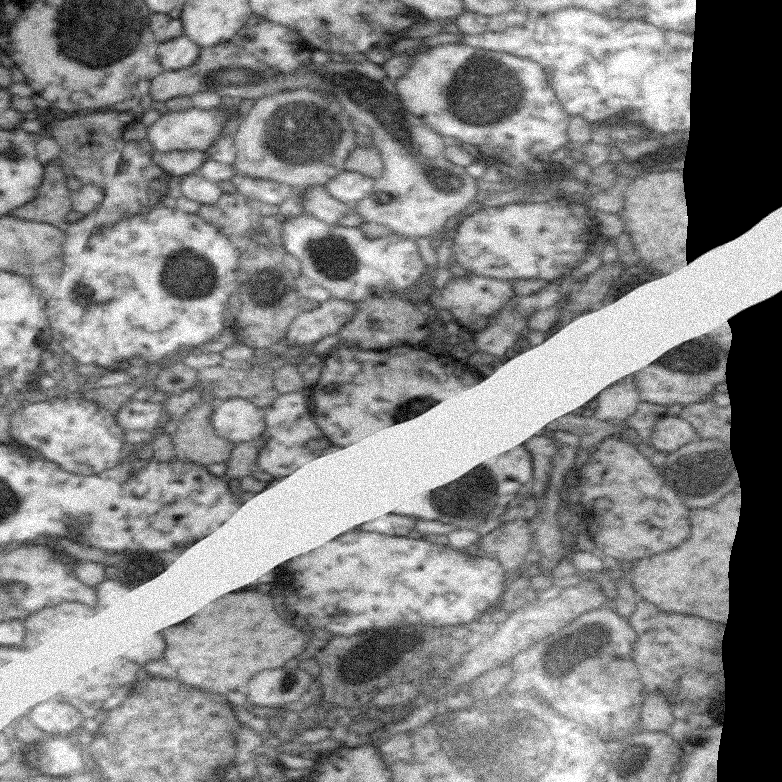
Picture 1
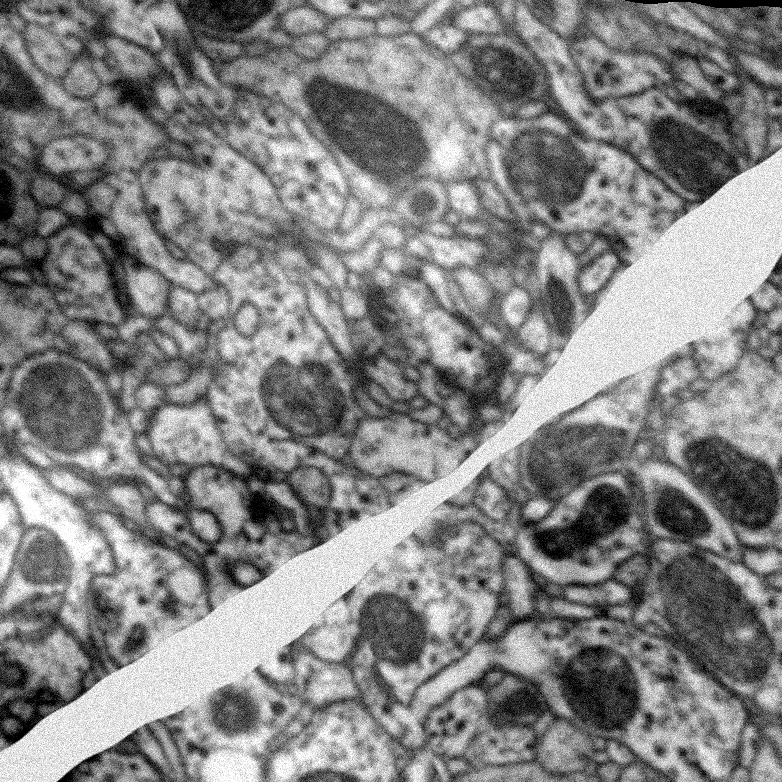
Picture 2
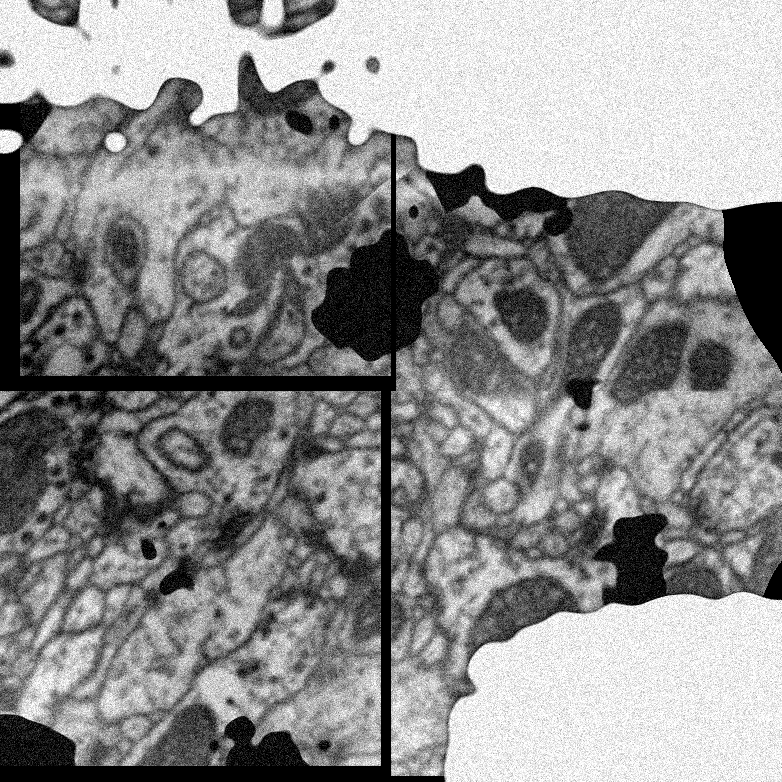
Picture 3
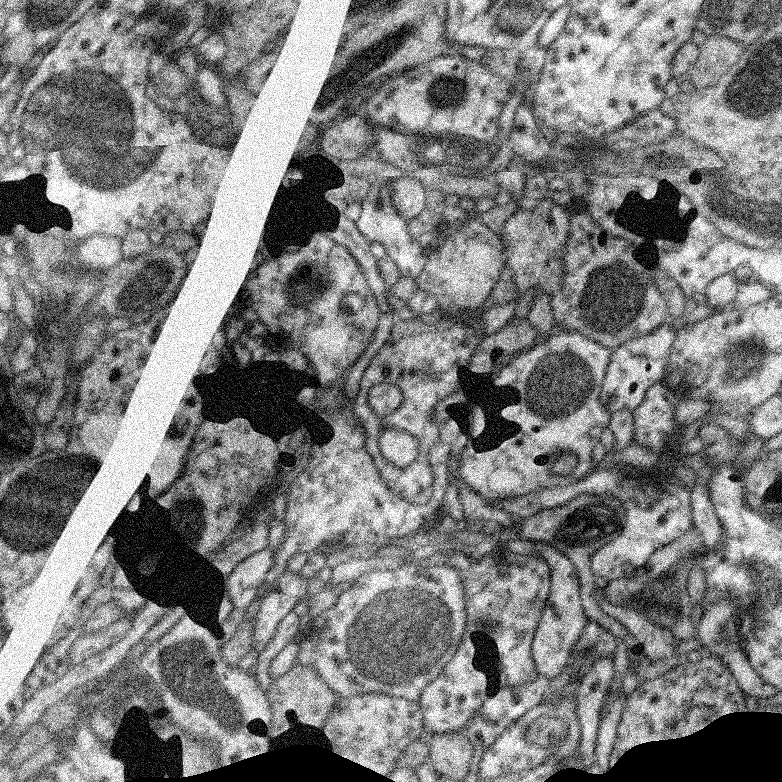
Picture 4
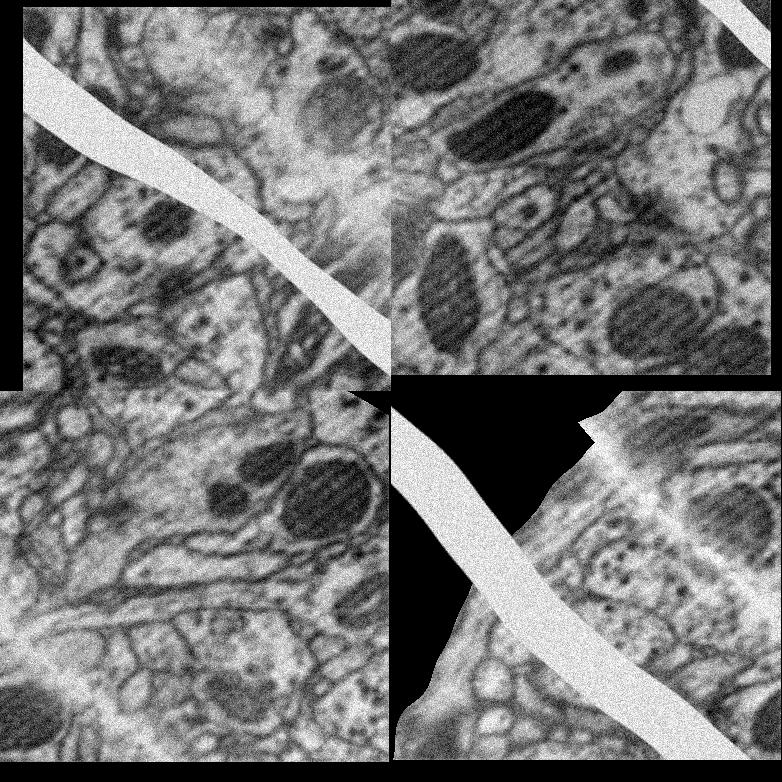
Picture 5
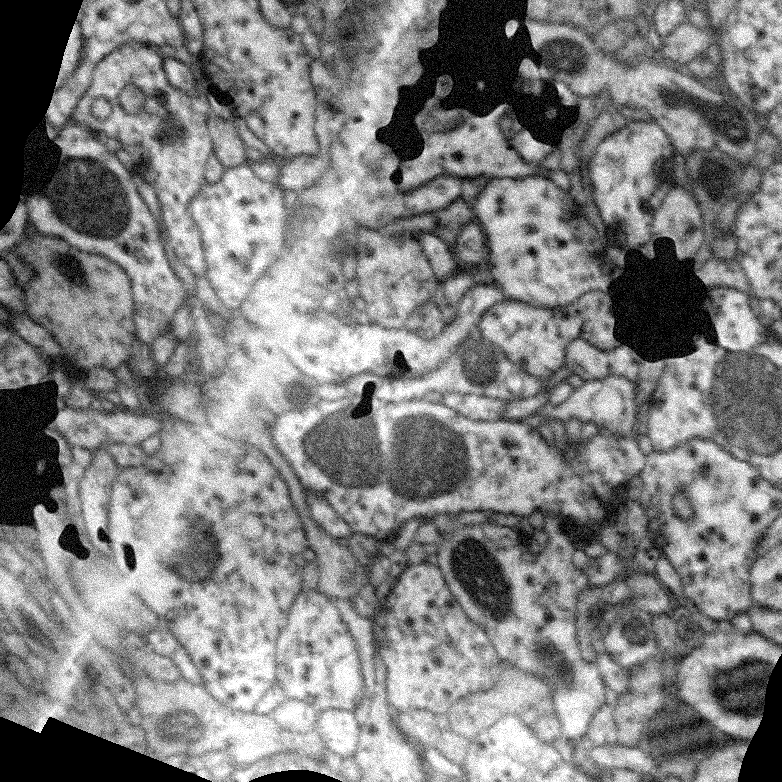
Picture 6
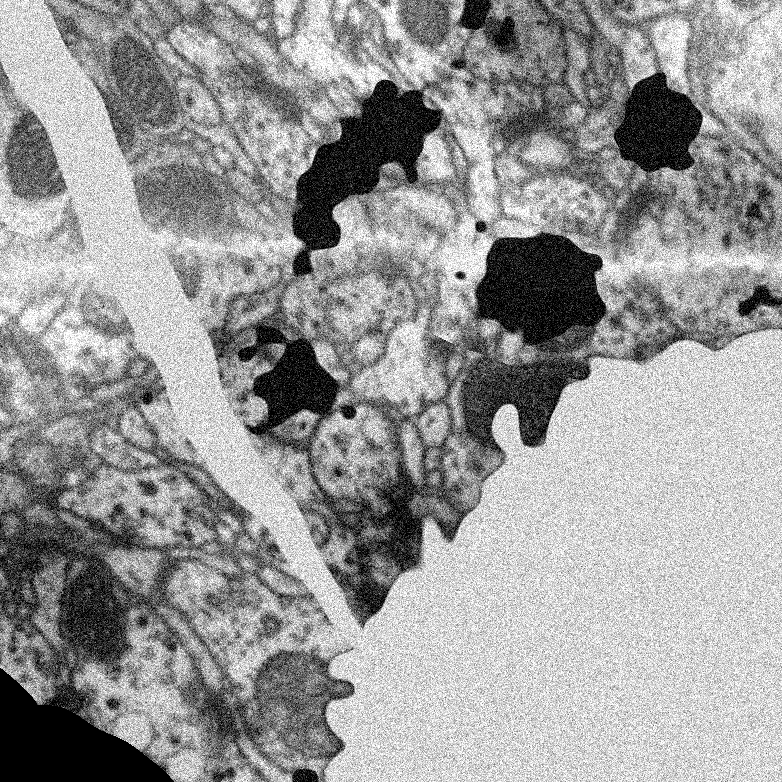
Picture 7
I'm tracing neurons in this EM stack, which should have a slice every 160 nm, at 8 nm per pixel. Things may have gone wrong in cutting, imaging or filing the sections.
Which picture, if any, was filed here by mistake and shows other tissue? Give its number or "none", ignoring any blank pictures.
1

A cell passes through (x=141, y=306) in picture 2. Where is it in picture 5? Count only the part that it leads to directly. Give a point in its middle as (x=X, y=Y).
(x=531, y=210)

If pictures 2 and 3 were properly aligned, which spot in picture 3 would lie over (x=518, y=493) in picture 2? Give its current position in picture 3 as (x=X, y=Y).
(x=450, y=346)

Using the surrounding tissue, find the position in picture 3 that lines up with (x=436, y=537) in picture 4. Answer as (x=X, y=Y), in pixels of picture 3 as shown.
(x=87, y=437)

